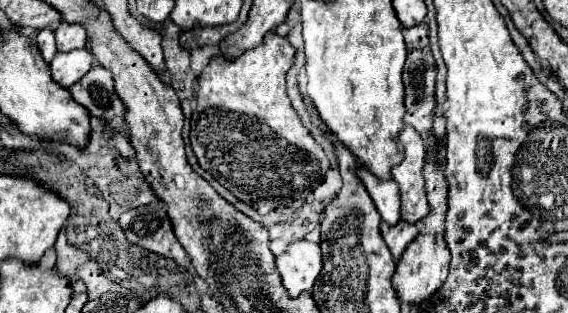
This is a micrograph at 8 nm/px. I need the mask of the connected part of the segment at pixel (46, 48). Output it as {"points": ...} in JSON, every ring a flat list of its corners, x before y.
{"points":[[41,29,37,33,37,45,39,45,39,51,43,55,43,59,49,63,53,59,53,55,57,53,55,49,55,35,51,29]]}

